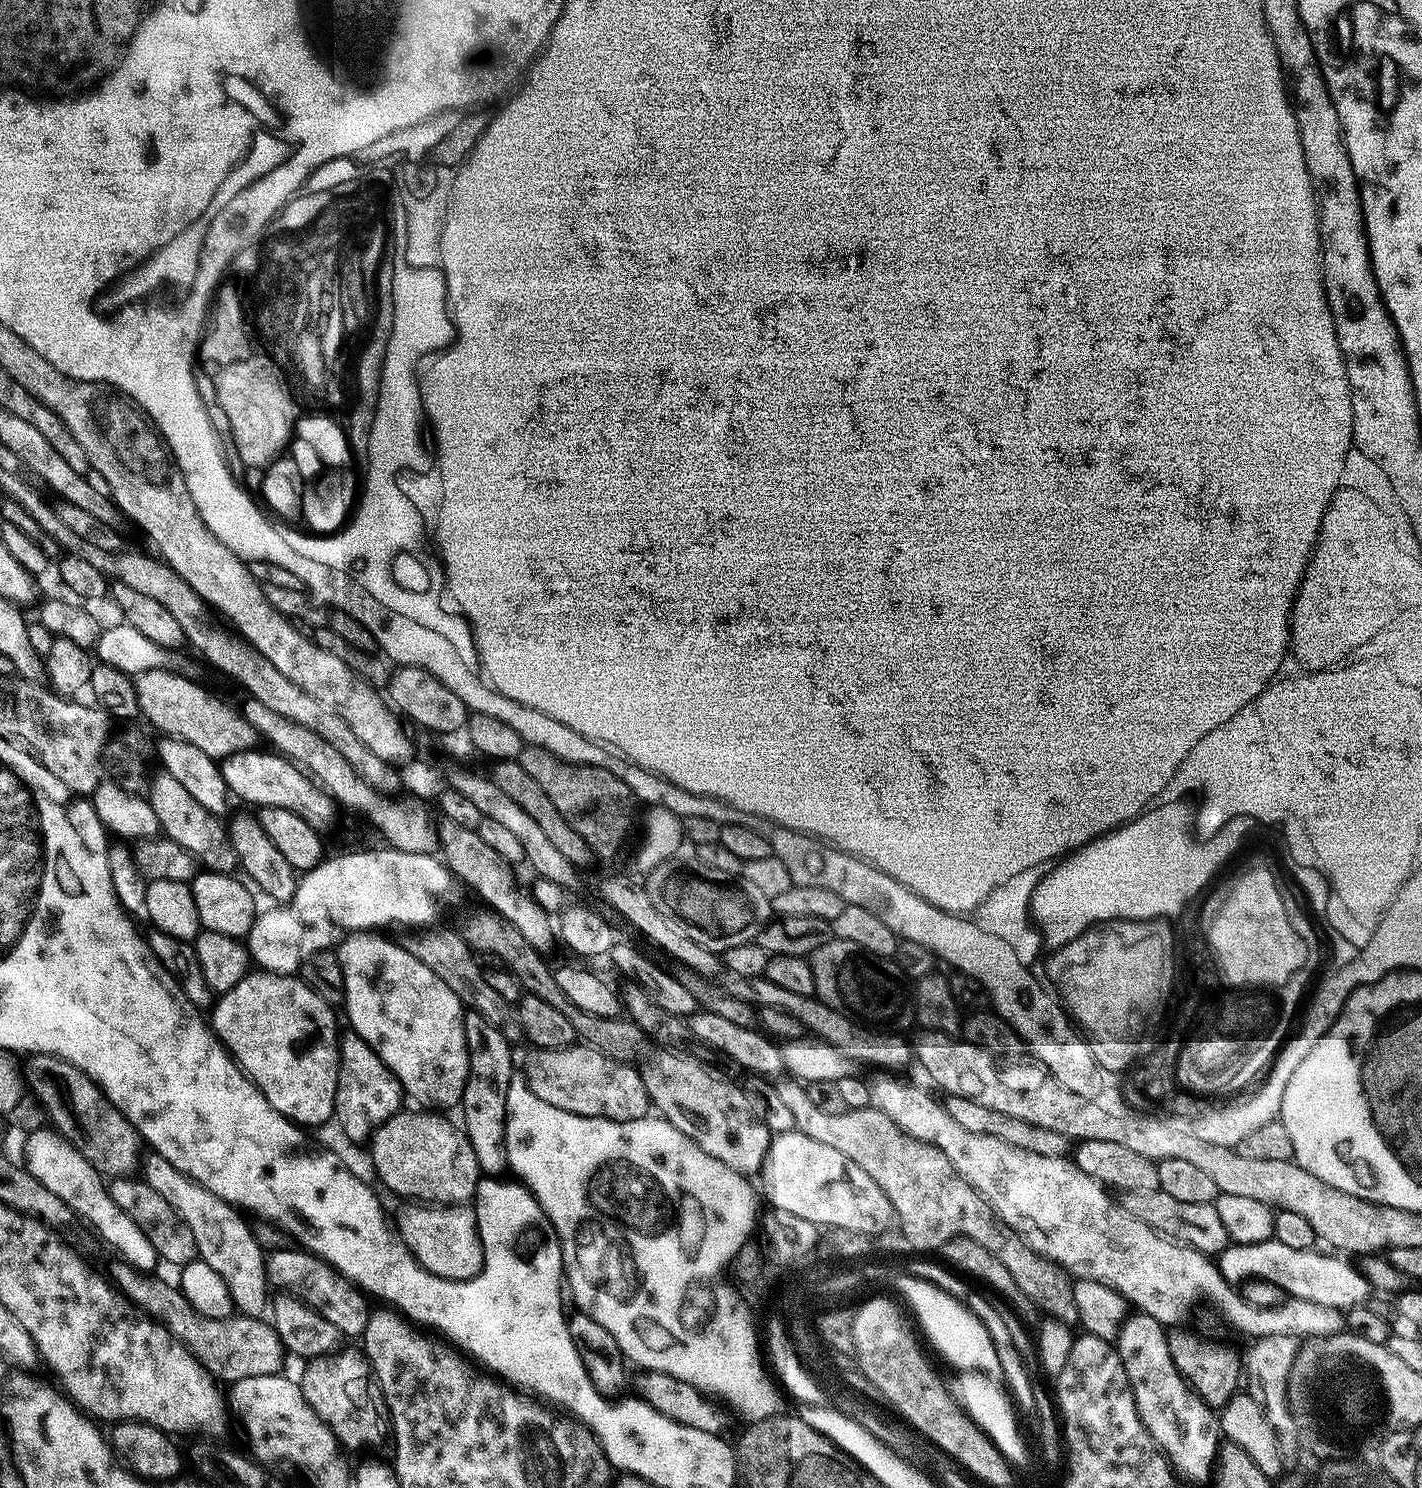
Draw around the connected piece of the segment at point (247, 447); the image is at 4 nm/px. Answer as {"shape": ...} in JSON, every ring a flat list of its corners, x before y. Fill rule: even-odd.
{"shape":[[252,360,240,366,228,366,224,372,220,372,218,380,218,408,224,412,228,420,228,430,234,434,234,452,240,452,240,458,246,464,262,464,272,454,284,454,288,448,288,434,290,434,290,416,292,416,292,404,290,403,290,378,287,374,272,374,272,364,266,360]]}

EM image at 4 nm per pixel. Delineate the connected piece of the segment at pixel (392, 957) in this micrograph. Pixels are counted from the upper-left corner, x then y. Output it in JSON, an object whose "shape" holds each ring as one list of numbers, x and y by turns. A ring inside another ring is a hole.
{"shape":[[361,930,339,941,335,949,342,974,346,982,343,1011,348,1011,351,1031,357,1032,382,1058,382,1062,396,1075,401,1089,417,1100,417,1105,431,1106,436,1110,456,1108,464,1096,468,1081,468,1047,464,1029,465,1006,461,1004,454,990,430,970,414,954,404,949,403,943,387,940,384,934,372,930]]}

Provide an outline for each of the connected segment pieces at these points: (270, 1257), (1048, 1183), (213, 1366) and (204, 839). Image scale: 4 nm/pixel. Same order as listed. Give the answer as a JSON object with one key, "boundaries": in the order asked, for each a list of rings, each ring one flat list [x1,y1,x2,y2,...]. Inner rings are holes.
{"boundaries":[[[296,1248,267,1253,266,1267,269,1285,273,1289,283,1290,285,1293,297,1296,318,1314,322,1314,322,1318,326,1318,326,1322,334,1322,341,1337,363,1337,370,1315,369,1297,352,1281,347,1280,342,1273,337,1272,327,1260,321,1260,319,1256,307,1250]],[[880,1080,877,1084,871,1085,872,1102,871,1107,882,1110,882,1114,886,1114,886,1118,890,1118,897,1126,899,1126,908,1136,913,1136,926,1142,933,1144,938,1150,942,1150,942,1154,946,1154,946,1158,950,1158,950,1162,954,1166,954,1170,960,1175,963,1180,970,1182,970,1186,974,1186,974,1190,980,1193,985,1200,988,1201,993,1212,1003,1223,1010,1225,1010,1227,1021,1236,1024,1242,1030,1245,1035,1252,1040,1252,1044,1256,1048,1256,1056,1264,1063,1266,1068,1271,1068,1275,1076,1280,1101,1280,1104,1284,1109,1284,1116,1292,1120,1292,1125,1296,1125,1299,1130,1301,1133,1305,1136,1304,1141,1313,1146,1316,1153,1316,1160,1324,1165,1326,1180,1326,1185,1323,1184,1320,1192,1312,1192,1307,1195,1306,1199,1300,1210,1308,1216,1304,1216,1308,1220,1308,1220,1312,1224,1312,1224,1316,1228,1316,1228,1320,1236,1320,1237,1333,1252,1336,1251,1338,1259,1338,1262,1336,1269,1336,1270,1334,1290,1334,1291,1336,1299,1336,1301,1338,1315,1338,1317,1336,1333,1336,1336,1332,1345,1331,1346,1316,1341,1309,1328,1308,1325,1304,1319,1304,1313,1300,1303,1300,1298,1296,1281,1299,1279,1303,1264,1307,1262,1305,1252,1305,1250,1302,1243,1299,1241,1293,1237,1291,1233,1285,1229,1284,1221,1274,1219,1267,1215,1263,1212,1264,1207,1255,1198,1250,1188,1247,1186,1244,1181,1244,1177,1241,1170,1240,1166,1236,1161,1236,1159,1232,1154,1231,1152,1227,1146,1222,1142,1222,1139,1216,1133,1214,1131,1211,1123,1212,1110,1197,1107,1196,1105,1185,1099,1184,1094,1178,1090,1178,1090,1174,1086,1174,1082,1169,1076,1165,1075,1159,1063,1156,1062,1158,1045,1158,1043,1154,1030,1154,1030,1150,1022,1150,1022,1146,1010,1146,1010,1142,1002,1142,1002,1138,994,1138,990,1134,974,1134,974,1130,962,1130,962,1126,958,1126,958,1122,954,1122,954,1118,950,1118,947,1107,943,1103,940,1104,928,1092,923,1092,920,1088,915,1088,912,1084,903,1084,900,1080]],[[191,1308,188,1311,188,1338,184,1339,183,1343,191,1349,200,1364,220,1382,277,1375,283,1369,280,1367,284,1364,284,1356,286,1357,284,1343,267,1319,243,1314,211,1320]],[[163,770,157,772,157,776,153,780,151,777,147,785,146,799,158,818,160,832,167,839,178,842,184,850,196,857,207,871,231,873,237,867,236,853,233,852,232,845,228,842,228,829,225,821,217,813,206,810,206,806,201,806,182,787,182,782,178,782,178,778,174,778,169,772]]]}

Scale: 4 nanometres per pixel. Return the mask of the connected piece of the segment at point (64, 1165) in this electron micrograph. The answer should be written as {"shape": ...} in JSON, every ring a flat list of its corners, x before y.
{"shape":[[41,1126,27,1133,24,1152,24,1165,28,1173,36,1178,45,1186,46,1190,50,1190,52,1194,56,1194,61,1198,65,1205,73,1212,84,1216,98,1230,99,1234,116,1248,123,1256,123,1261,135,1268,137,1271,153,1271,155,1264,159,1263,159,1256,150,1245,150,1240,142,1234,138,1226,134,1224,134,1220,130,1218,117,1203,110,1198,107,1183,105,1182,103,1173,100,1173,95,1166,76,1148,76,1145,68,1140,65,1136,50,1126]]}

